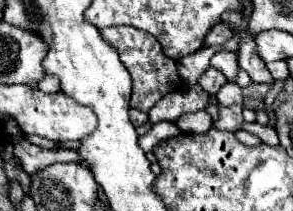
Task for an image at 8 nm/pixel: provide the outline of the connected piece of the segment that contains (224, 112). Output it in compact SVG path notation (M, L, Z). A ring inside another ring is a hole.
M219 105L219 119L213 123L213 127L225 129L225 131L239 131L241 123L243 123L241 109L243 109L243 105L231 105L231 107Z

